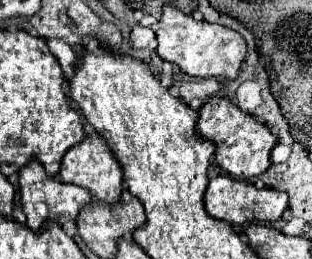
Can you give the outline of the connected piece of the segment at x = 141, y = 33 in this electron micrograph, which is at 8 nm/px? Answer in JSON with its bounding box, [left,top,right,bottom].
[129,25,155,49]

